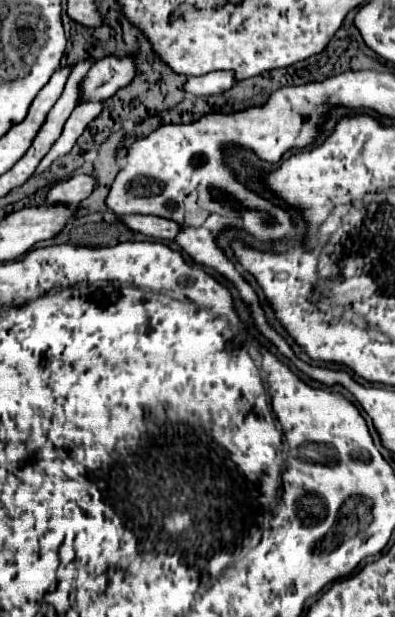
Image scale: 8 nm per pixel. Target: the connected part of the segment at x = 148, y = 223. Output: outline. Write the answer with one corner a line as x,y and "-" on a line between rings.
122,215
118,217
128,229
142,233
146,237
154,237
154,239
174,239
178,233
178,225
174,221
162,219
162,217
152,217
152,215

